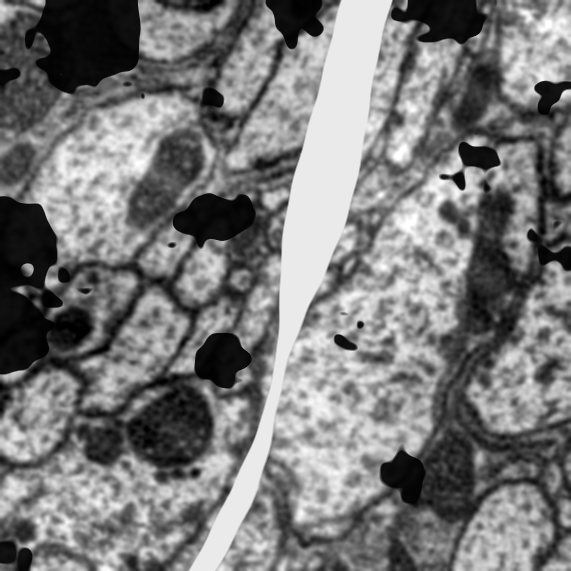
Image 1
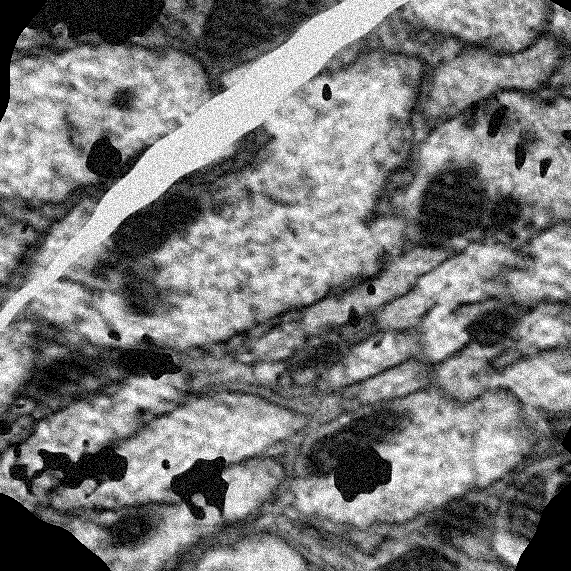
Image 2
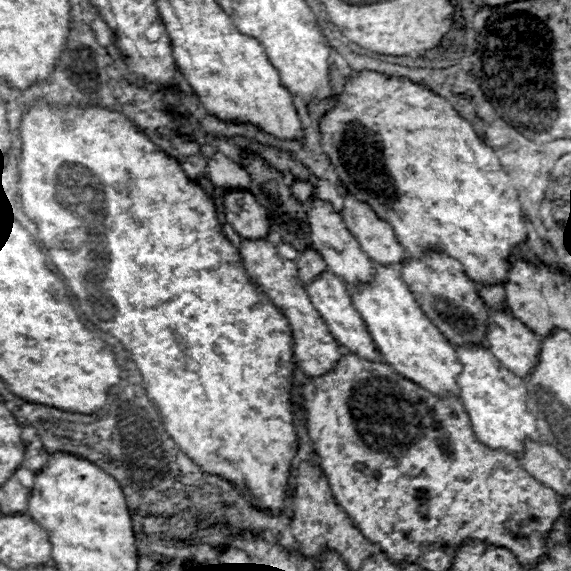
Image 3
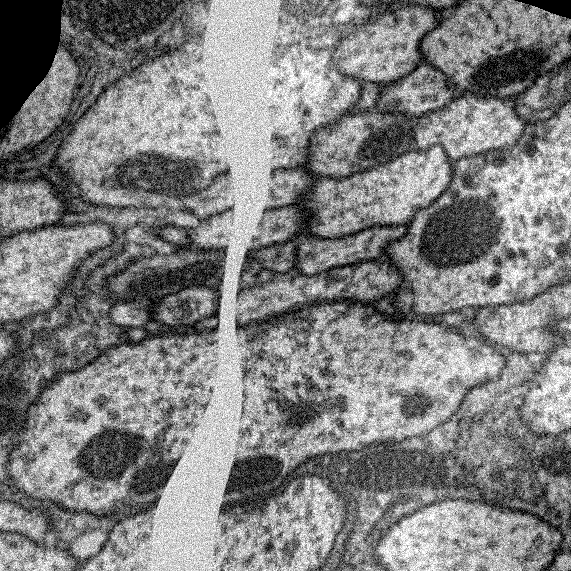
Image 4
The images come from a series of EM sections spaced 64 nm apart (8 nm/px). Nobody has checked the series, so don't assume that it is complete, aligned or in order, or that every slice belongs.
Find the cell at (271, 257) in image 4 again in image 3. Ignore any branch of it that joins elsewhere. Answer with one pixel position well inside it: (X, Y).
(311, 267)

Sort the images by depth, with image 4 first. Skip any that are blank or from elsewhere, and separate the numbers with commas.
4, 3, 1, 2

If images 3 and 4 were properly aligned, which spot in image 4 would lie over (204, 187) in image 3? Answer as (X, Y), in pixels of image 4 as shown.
(154, 332)

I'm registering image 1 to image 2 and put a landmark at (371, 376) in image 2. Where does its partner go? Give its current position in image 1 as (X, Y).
(188, 255)

